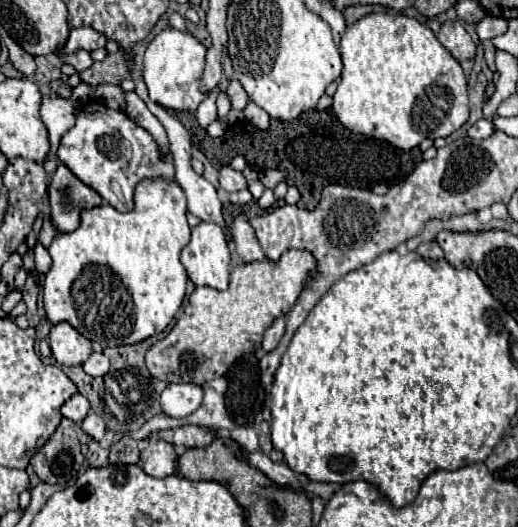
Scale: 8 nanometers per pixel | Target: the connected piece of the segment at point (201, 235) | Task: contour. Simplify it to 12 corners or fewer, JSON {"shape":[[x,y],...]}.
{"shape":[[193,227],[181,263],[195,285],[227,289],[223,229]]}

